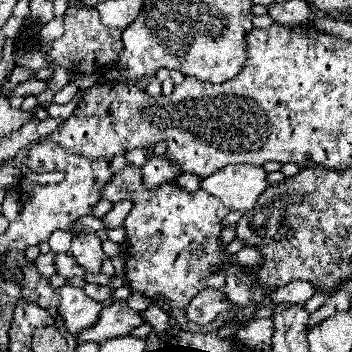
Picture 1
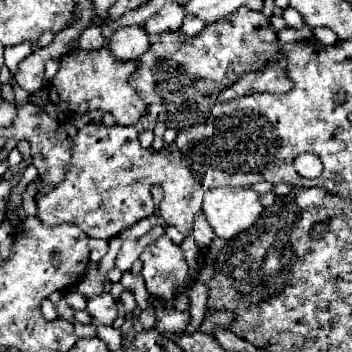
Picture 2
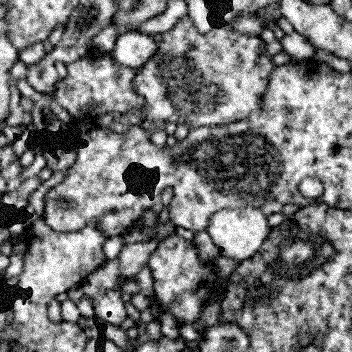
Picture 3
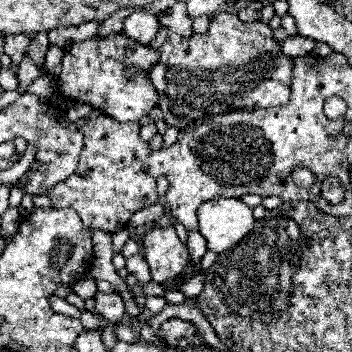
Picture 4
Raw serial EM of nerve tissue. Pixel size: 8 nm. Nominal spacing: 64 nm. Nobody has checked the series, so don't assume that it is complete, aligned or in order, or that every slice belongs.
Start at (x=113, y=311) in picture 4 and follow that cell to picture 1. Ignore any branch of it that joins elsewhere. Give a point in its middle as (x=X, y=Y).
(x=87, y=249)

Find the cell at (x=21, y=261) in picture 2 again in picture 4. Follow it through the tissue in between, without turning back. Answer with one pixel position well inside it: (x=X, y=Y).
(x=11, y=298)

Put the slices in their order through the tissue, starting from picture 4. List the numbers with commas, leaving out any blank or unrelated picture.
4, 2, 3, 1

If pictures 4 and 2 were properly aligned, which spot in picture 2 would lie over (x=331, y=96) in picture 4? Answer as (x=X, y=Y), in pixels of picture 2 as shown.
(x=335, y=86)

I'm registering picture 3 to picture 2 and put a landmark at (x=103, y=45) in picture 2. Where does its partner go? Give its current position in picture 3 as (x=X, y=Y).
(x=113, y=49)

